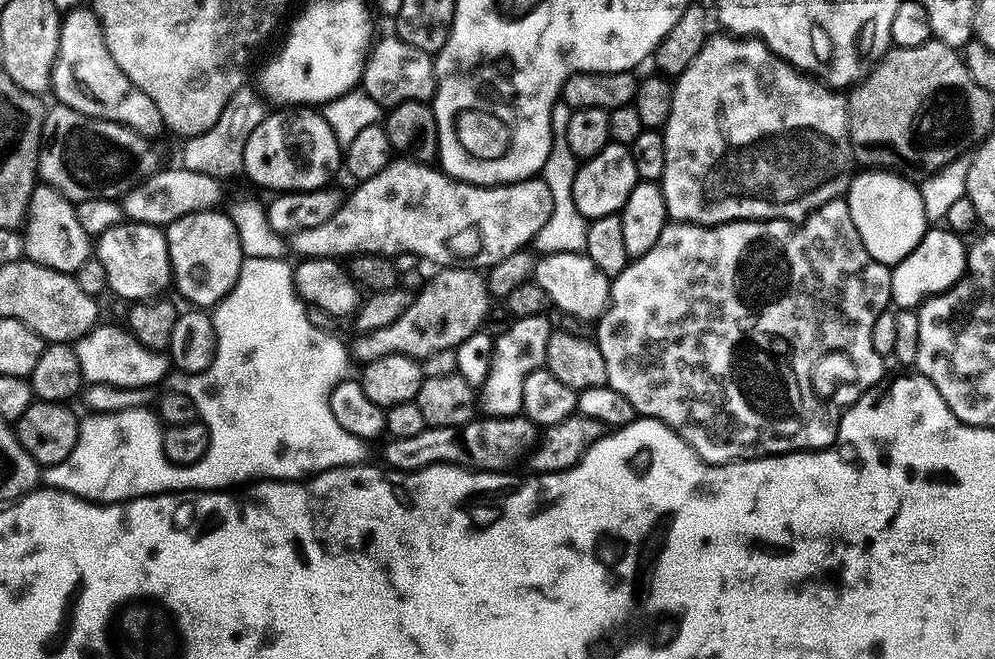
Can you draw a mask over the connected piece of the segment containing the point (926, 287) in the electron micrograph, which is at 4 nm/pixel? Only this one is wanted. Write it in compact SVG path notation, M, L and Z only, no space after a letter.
M932 226L918 242L910 254L901 261L891 265L890 294L892 304L897 309L919 309L924 301L939 292L944 292L964 273L967 258L966 244L957 233L951 232L947 226Z

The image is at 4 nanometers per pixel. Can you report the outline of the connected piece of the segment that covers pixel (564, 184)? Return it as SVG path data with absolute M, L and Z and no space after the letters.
M558 100L551 110L552 146L540 172L542 179L550 189L552 206L550 218L547 219L546 224L542 226L542 230L538 232L532 243L533 249L539 255L581 252L586 242L586 230L589 223L574 206L573 198L573 184L578 161L566 143L566 127L573 111L563 100Z

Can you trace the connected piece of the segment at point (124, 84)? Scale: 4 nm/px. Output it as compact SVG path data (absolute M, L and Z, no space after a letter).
M81 6L71 8L63 13L60 21L60 37L58 38L58 52L56 64L53 66L51 95L56 95L55 99L61 104L70 106L87 116L93 116L99 120L109 120L115 124L125 124L130 130L134 130L140 136L155 138L155 136L165 135L166 129L162 122L162 114L158 111L158 106L148 95L142 94L126 74L122 74L118 62L110 58L110 50L106 50L106 42L102 38L102 26L98 22L95 12L91 7Z

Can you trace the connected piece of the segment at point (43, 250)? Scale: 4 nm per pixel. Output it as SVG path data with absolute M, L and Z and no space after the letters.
M43 182L37 183L30 194L28 214L22 225L22 239L23 255L27 259L38 266L69 274L75 274L94 252L93 237L88 236L78 222L76 204Z

